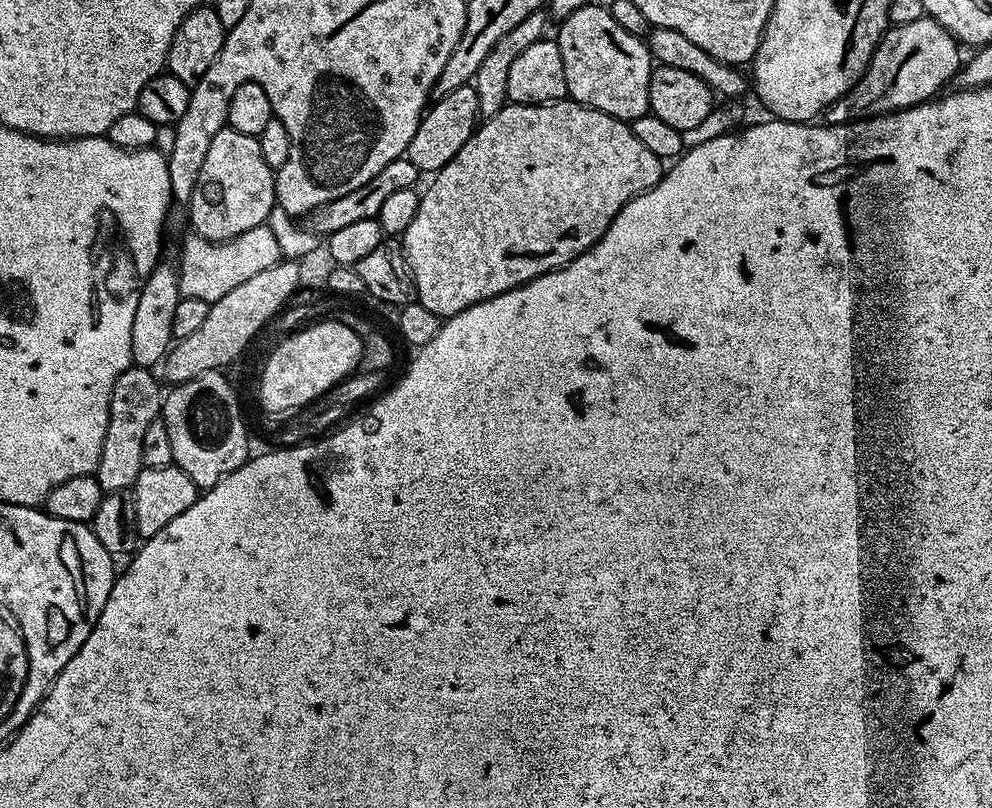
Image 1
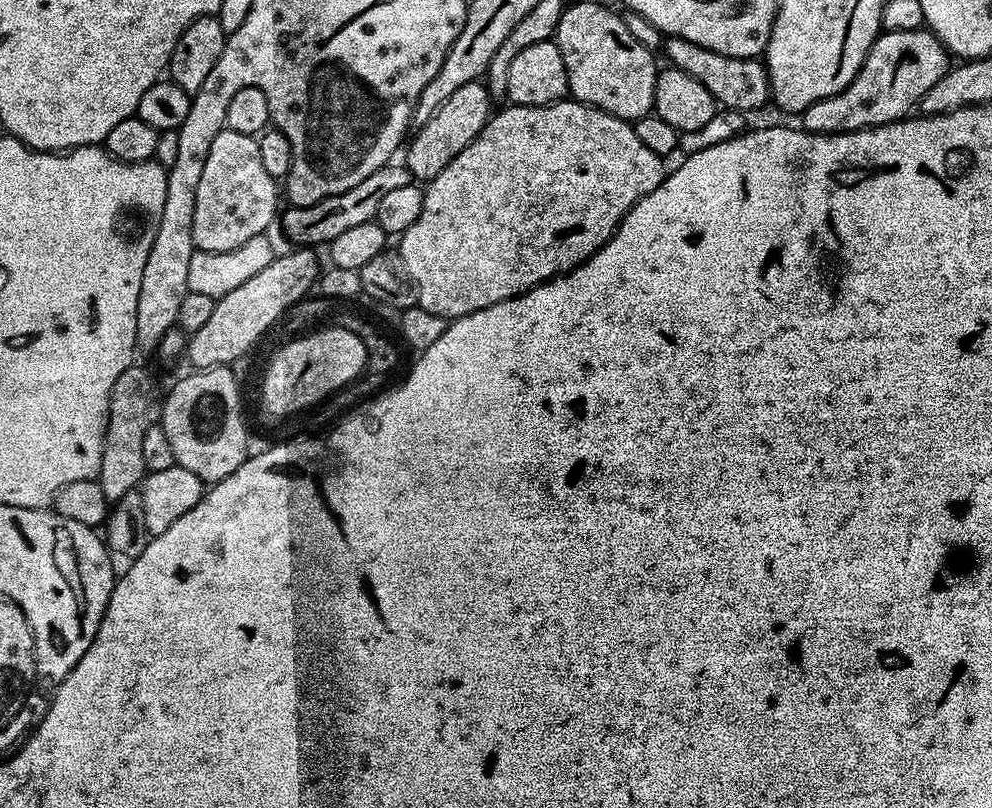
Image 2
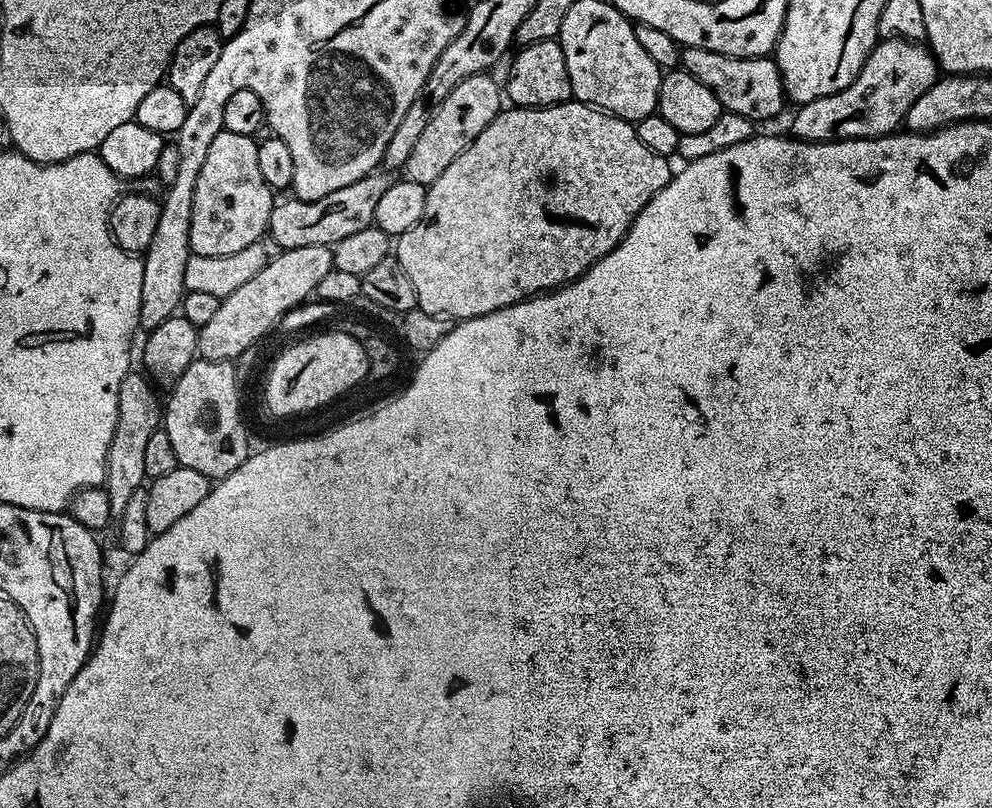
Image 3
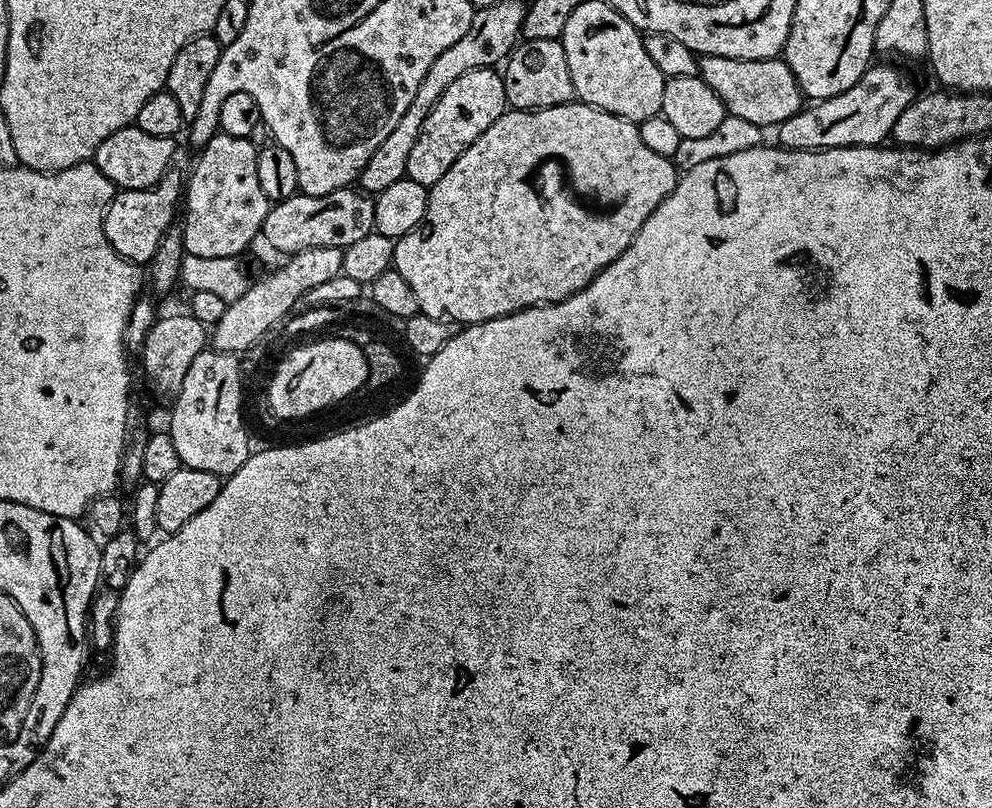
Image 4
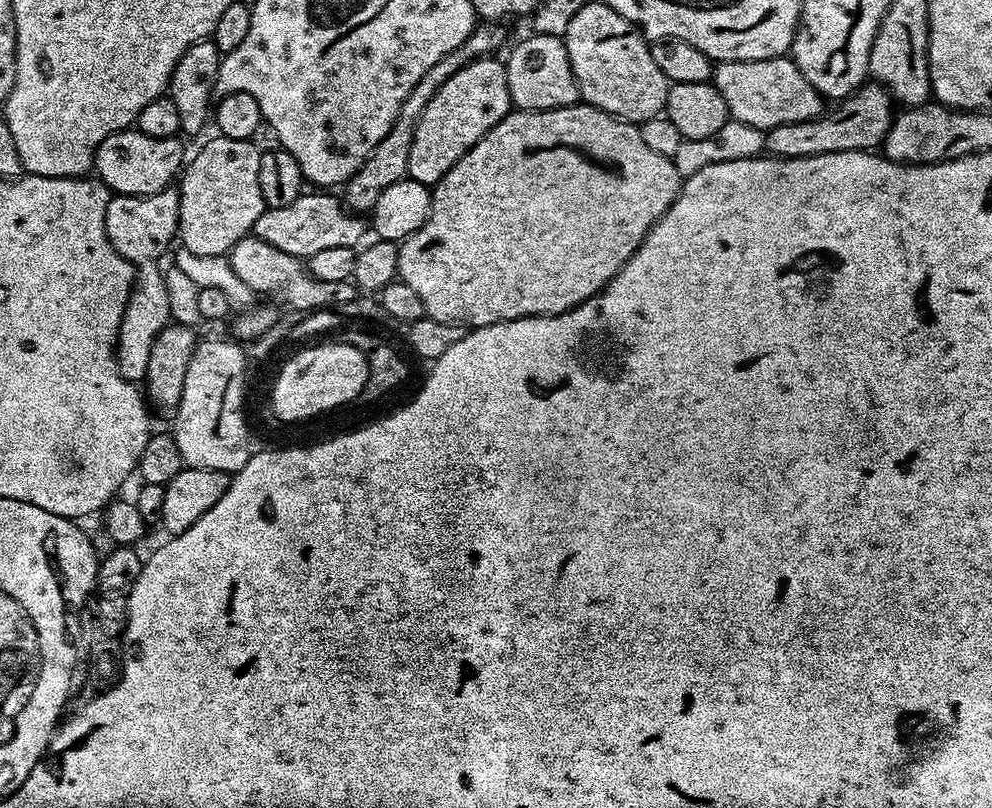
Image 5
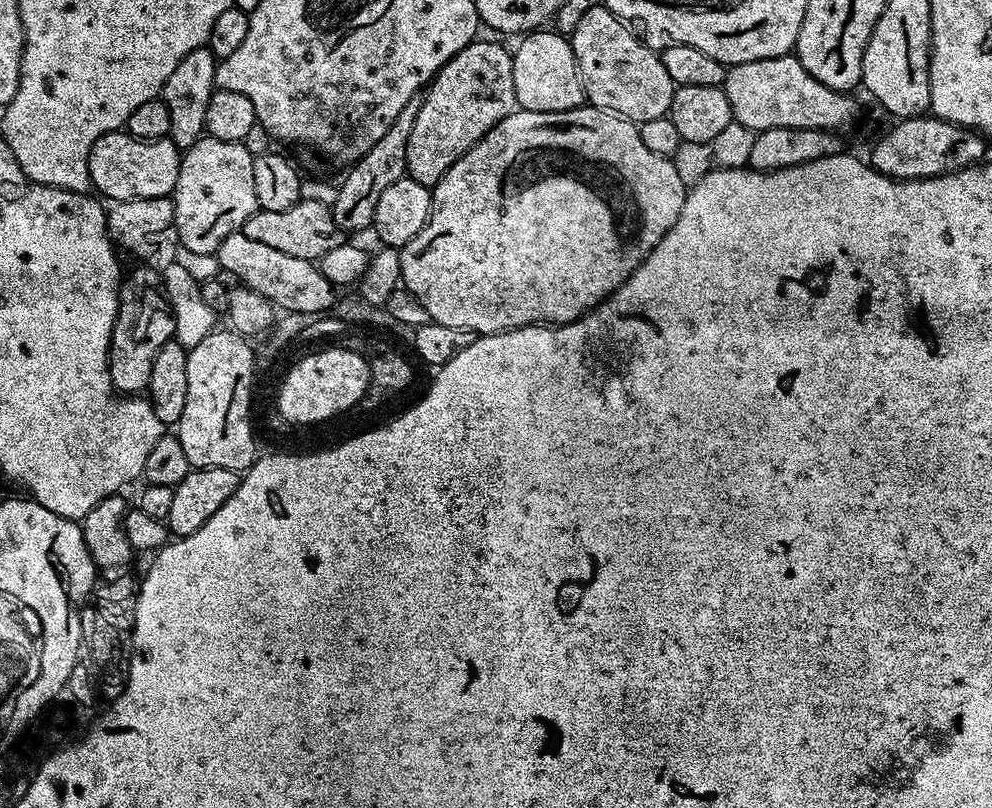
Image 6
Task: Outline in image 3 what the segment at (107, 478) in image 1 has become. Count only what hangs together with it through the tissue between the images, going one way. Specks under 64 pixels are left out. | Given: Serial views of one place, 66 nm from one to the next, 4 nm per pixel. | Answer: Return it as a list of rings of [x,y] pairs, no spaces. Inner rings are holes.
[[[129,372],[118,390],[118,425],[107,452],[107,474],[103,483],[107,498],[110,499],[111,516],[114,520],[122,516],[134,490],[143,487],[146,480],[143,455],[147,439],[159,429],[162,422],[162,408],[153,389],[155,387],[143,373]]]

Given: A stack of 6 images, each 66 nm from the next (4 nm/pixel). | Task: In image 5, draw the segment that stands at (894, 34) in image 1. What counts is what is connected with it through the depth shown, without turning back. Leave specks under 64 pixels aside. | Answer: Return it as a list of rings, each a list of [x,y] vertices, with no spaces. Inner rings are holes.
[[[868,82],[850,96],[843,97],[836,109],[825,111],[806,122],[786,122],[786,126],[767,129],[764,147],[767,155],[790,158],[806,158],[831,152],[858,152],[876,150],[883,145],[884,135],[890,130],[894,119],[894,101],[888,89]]]

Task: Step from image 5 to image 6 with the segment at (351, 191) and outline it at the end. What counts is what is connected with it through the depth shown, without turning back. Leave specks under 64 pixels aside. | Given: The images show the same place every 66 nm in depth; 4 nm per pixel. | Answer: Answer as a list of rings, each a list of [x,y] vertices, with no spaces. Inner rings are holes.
[[[419,91],[402,106],[398,118],[394,118],[394,126],[370,146],[370,150],[362,159],[356,161],[347,169],[344,181],[339,181],[338,198],[330,205],[332,217],[341,232],[364,232],[372,228],[374,206],[378,206],[378,198],[382,198],[382,190],[394,186],[394,182],[405,179],[408,167],[406,166],[406,146],[410,146],[410,130],[414,130],[414,118],[418,118],[418,110],[422,110],[424,92]]]

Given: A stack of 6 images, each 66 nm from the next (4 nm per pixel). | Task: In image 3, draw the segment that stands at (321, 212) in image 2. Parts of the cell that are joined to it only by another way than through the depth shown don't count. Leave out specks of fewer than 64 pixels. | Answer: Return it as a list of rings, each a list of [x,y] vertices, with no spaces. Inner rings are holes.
[[[377,170],[368,176],[358,178],[358,182],[350,182],[350,186],[342,186],[342,190],[334,190],[334,194],[326,194],[326,198],[317,200],[297,200],[287,198],[273,203],[272,213],[268,219],[267,235],[277,245],[277,249],[297,248],[298,246],[322,246],[342,242],[342,238],[373,227],[374,210],[382,194],[391,186],[393,177],[387,171]]]

